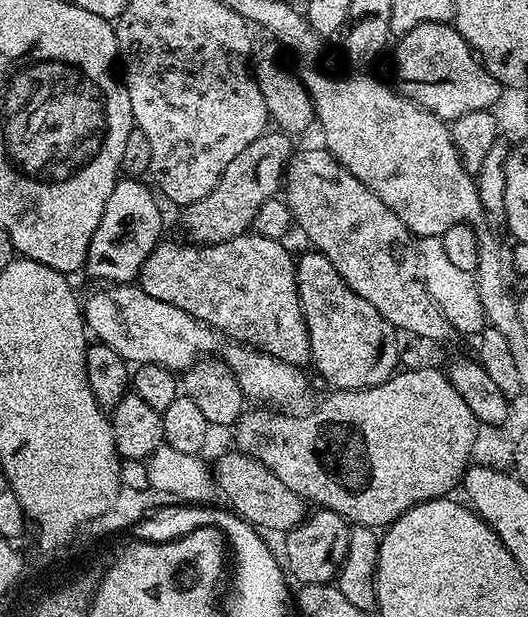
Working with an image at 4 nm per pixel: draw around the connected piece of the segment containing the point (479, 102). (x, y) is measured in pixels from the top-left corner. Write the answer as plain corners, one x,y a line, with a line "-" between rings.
419,23
419,27
400,34
398,41
401,42
393,53
397,64
396,88
402,97
442,121
451,123
471,111
492,110
500,99
503,86
485,70
481,58
452,24

